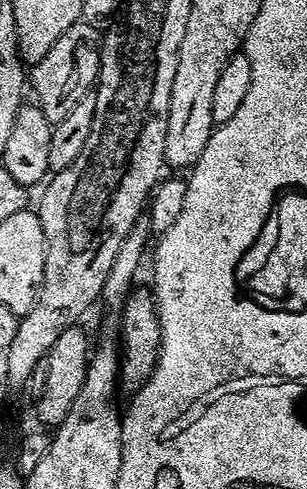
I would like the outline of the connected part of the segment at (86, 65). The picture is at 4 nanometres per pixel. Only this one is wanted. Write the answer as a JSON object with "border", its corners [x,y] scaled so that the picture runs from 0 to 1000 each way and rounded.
{"border":[[[270,39],[248,43],[208,65],[202,80],[150,104],[147,117],[98,141],[98,190],[107,190],[114,213],[127,215],[137,235],[163,249],[215,243],[215,235],[270,202],[290,196],[293,184],[309,176],[326,155],[326,88],[332,67],[309,51],[287,51]]]}

